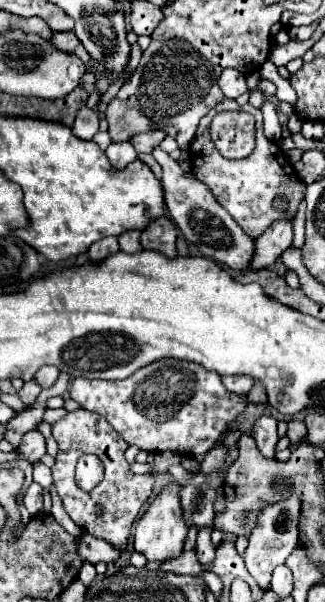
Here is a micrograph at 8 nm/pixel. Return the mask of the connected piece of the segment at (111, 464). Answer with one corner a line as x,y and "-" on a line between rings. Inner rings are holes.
85,409
71,411
65,417
61,417
59,421
55,421
51,425
51,429
53,429
53,437
59,445
59,453
55,457
55,465
51,467
51,473
53,473
53,483
55,483
55,487
57,487
57,491
63,499
65,511
83,531
91,533
93,537
103,537
109,543
113,543
117,547
123,547
123,551
125,551
131,525
133,525
137,513
141,511
141,507
151,497
155,479
151,475
133,475
129,471
129,463
123,457
123,453
129,445
97,413
91,413
91,411
85,411
-
83,453
97,455
101,459
103,467
105,467
103,481
97,487
93,487
91,491
81,491
75,485
75,465
77,465
77,459
-
97,503
103,505
101,517
95,515

